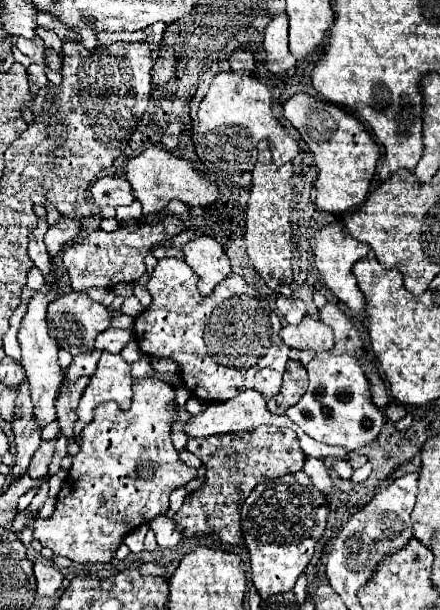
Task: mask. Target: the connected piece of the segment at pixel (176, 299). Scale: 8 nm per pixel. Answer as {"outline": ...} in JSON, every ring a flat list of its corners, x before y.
{"outline":[[182,259,158,261,146,285,152,303,134,319,134,341,142,353,176,361,182,385,206,403,228,401,246,389,256,389,268,399,276,395,290,349,278,337,282,325,270,303,234,273,210,297,202,297,196,283,198,277]]}

